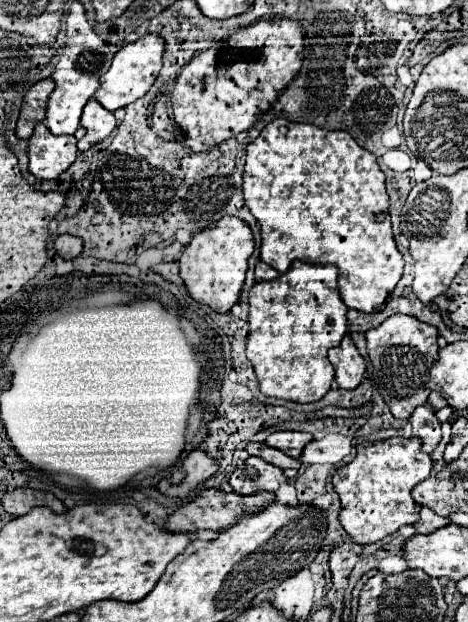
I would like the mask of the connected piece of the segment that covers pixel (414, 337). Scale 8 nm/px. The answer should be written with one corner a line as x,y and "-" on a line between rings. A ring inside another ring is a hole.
393,315
379,327
369,329
365,333
365,339
367,339
367,355
373,365
373,381
383,401
389,405
393,417
409,419
415,407
425,405
429,397
425,383
429,379
429,371
439,351
435,327
429,327
427,323
421,323
419,319
409,315
-
401,347
413,347
413,349
401,349

